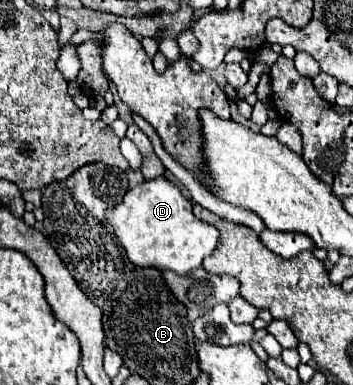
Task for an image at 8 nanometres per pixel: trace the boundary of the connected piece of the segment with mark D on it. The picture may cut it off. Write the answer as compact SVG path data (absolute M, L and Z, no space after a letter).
M162 176L128 190L124 200L110 212L110 224L134 266L152 266L176 274L188 274L198 268L218 242L218 230L200 222L192 214L192 202L174 182Z

